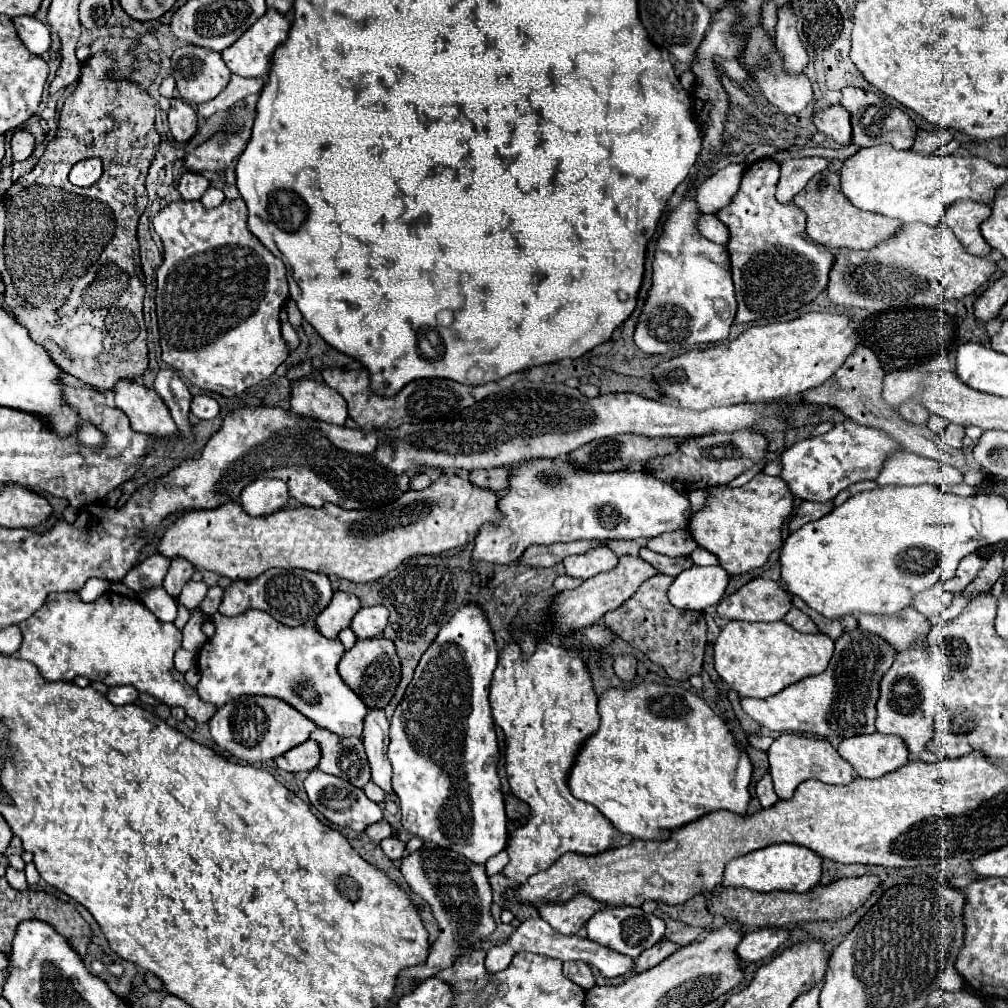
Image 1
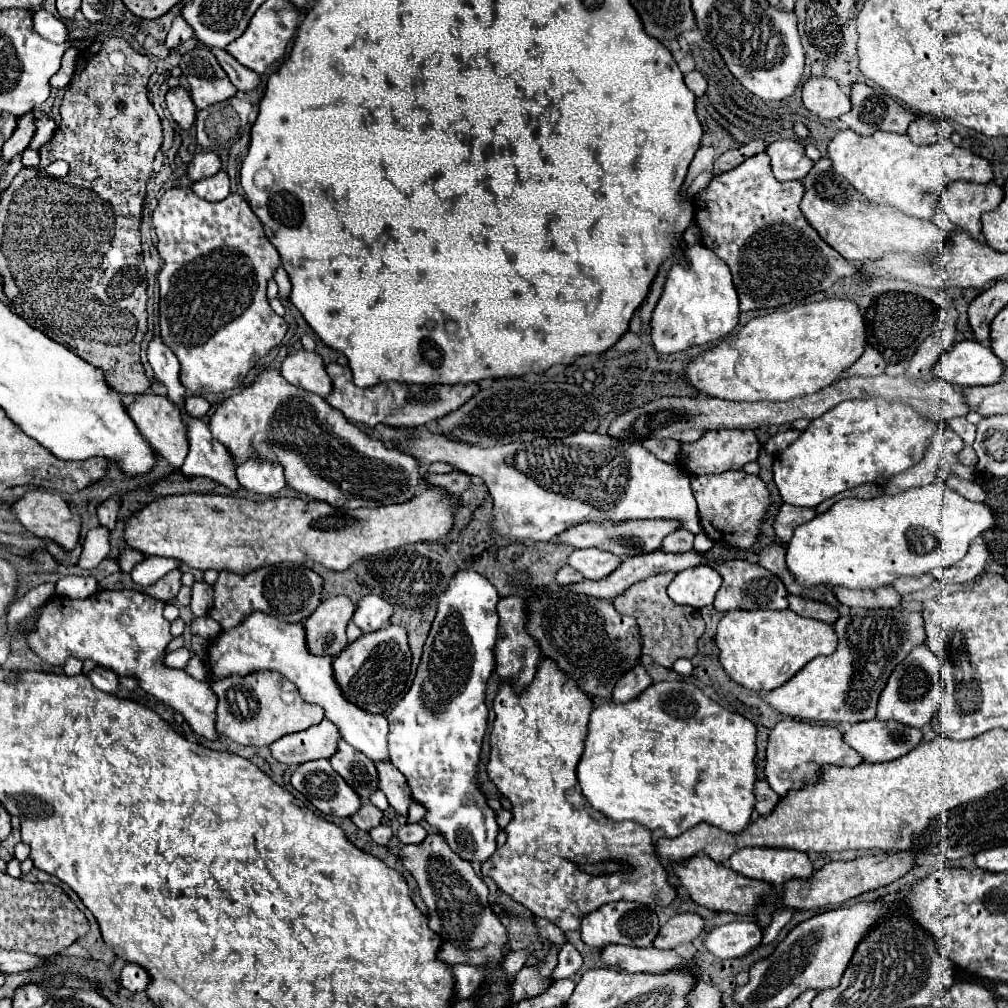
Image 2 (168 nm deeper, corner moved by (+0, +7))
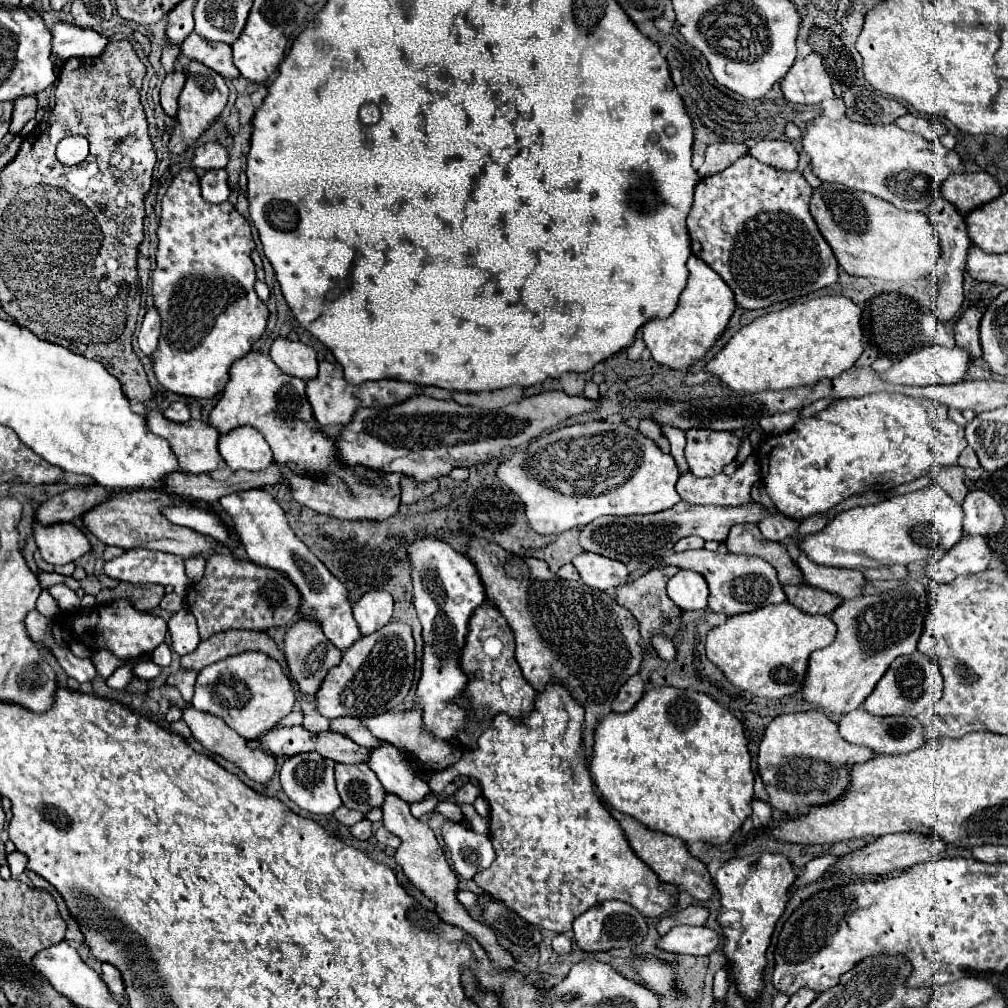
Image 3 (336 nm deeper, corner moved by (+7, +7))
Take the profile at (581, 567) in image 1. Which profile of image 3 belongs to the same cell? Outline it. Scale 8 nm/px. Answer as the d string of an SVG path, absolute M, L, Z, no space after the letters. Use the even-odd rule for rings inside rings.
M581 553L571 563L579 571L585 585L601 589L601 591L609 587L617 587L625 583L629 577L629 571L623 563L615 559L607 559L603 555L595 555L595 553Z

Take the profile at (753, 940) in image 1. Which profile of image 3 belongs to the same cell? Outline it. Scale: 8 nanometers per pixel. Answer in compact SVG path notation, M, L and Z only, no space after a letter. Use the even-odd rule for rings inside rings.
M677 927L659 939L661 949L695 957L711 955L719 943L719 933L709 927Z

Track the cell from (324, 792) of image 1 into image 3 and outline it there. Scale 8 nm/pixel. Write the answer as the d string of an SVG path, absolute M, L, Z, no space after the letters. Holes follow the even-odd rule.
M301 753L301 755L293 755L289 757L281 771L279 771L279 779L281 779L281 787L285 791L285 795L297 803L301 809L309 811L309 813L317 813L317 815L329 815L335 813L335 809L339 809L341 797L335 789L335 779L333 779L333 767L335 763L331 759L321 757L319 753Z

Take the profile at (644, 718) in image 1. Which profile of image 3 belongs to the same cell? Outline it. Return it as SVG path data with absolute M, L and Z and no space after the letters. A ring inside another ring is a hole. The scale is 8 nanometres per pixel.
M667 685L653 687L651 691L647 691L643 695L641 701L635 703L635 707L631 711L627 711L627 713L615 713L615 711L607 713L607 717L603 717L603 721L599 721L597 727L595 727L593 751L587 757L587 769L591 773L591 779L593 779L599 795L603 797L603 801L611 809L621 811L621 813L637 819L639 823L643 823L645 827L649 827L653 831L661 831L661 833L679 837L685 843L693 843L693 841L701 839L701 841L707 841L711 845L723 845L733 837L733 833L751 815L749 801L753 797L753 771L751 771L751 757L749 757L749 751L747 751L747 739L745 739L745 733L743 733L743 725L733 713L729 713L727 709L717 705L711 697L707 697L705 693L699 693L699 691L677 689L677 687L667 687Z

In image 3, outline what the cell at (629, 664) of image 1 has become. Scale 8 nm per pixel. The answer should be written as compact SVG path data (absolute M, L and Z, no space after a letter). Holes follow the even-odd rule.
M639 675L629 677L629 679L621 685L621 689L619 689L619 693L617 693L615 701L613 701L613 711L629 711L629 709L641 699L643 691L645 691L645 689L643 689L641 677L639 677Z

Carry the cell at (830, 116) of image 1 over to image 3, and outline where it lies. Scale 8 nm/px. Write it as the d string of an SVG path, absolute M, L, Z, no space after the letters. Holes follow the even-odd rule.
M815 53L795 61L781 81L781 91L789 101L803 105L819 105L827 99L835 99L831 79L823 67L821 57Z

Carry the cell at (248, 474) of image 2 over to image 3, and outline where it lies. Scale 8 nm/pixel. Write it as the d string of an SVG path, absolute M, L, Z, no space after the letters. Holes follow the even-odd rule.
M239 427L235 433L221 435L219 453L231 471L261 471L273 463L267 441L253 427Z

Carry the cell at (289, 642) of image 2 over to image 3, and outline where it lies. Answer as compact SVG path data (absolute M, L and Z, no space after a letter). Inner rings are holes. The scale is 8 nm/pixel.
M379 739L377 747L371 747L371 757L365 763L389 793L395 793L407 803L421 801L429 793L429 785L415 775L407 757L385 739Z

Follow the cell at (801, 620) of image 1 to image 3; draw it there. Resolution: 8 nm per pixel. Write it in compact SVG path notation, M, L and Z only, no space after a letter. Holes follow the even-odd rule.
M787 585L783 587L787 601L809 615L831 615L839 605L841 599L827 591L819 591L811 585Z

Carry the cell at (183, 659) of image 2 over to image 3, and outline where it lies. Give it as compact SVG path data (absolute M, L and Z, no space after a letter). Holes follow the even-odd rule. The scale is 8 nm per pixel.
M141 661L141 663L135 665L135 675L137 675L139 679L145 679L145 681L155 679L161 671L163 671L163 667L155 665L153 661Z

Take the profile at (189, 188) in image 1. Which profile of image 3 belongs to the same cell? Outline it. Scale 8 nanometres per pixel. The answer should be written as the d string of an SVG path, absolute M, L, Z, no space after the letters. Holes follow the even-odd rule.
M205 143L193 151L193 169L219 169L227 165L227 151L219 143Z

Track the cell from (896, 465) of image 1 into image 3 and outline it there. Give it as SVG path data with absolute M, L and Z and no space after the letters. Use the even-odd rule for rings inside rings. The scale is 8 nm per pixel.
M969 491L961 507L965 511L965 533L995 535L1003 529L1003 511L987 491Z

